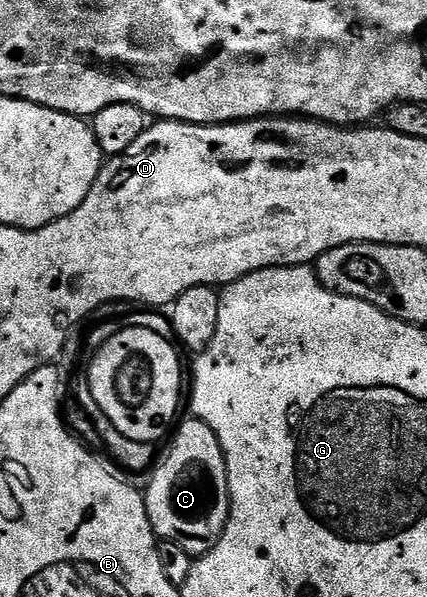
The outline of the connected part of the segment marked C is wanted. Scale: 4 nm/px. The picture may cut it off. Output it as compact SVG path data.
M188 418L176 424L169 448L161 464L159 459L152 468L149 488L144 488L143 494L147 517L158 540L179 545L189 555L200 557L217 544L229 520L229 482L219 437L202 419Z

